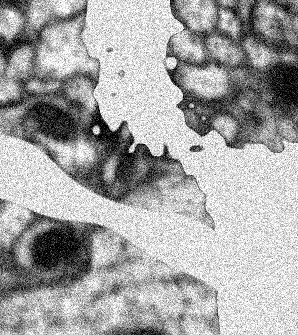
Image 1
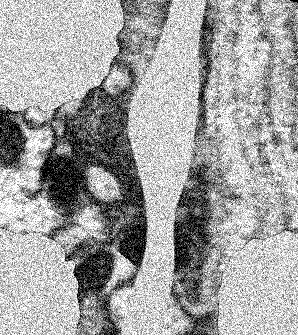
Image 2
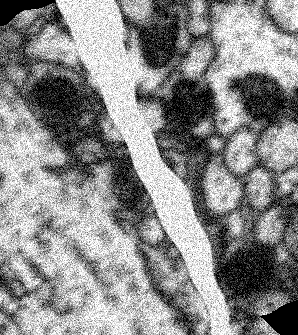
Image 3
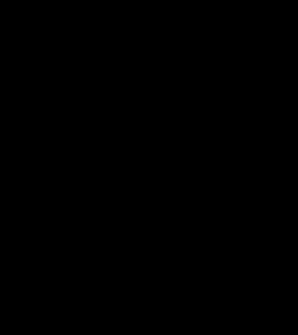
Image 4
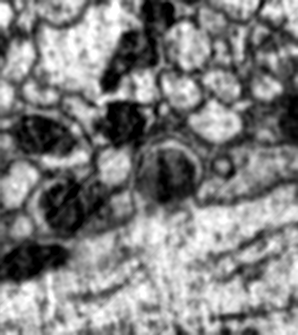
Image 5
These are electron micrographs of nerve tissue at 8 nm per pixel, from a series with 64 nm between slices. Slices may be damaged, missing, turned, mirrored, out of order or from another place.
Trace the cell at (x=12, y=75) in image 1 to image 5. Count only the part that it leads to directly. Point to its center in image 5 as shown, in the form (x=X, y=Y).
(x=21, y=58)

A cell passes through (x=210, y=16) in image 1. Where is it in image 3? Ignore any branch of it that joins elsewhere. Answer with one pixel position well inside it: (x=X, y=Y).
(x=281, y=146)

